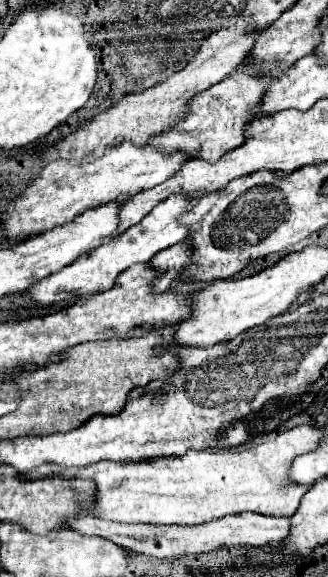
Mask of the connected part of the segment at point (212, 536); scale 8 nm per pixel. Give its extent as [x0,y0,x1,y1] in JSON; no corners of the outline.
[70,512,290,558]

